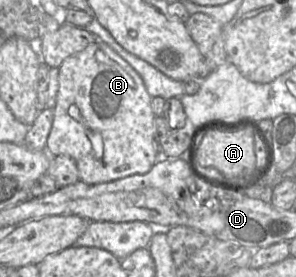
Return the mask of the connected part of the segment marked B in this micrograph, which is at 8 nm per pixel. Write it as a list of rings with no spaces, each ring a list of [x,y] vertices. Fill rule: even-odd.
[[[102,41],[88,45],[62,62],[53,110],[54,118],[46,141],[46,151],[50,156],[65,155],[74,159],[80,181],[99,184],[146,174],[160,158],[160,146],[155,140],[156,115],[152,109],[152,97],[135,69]]]

